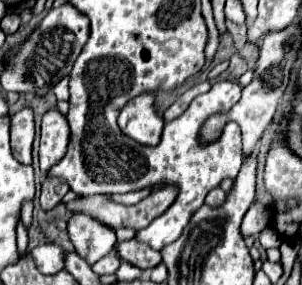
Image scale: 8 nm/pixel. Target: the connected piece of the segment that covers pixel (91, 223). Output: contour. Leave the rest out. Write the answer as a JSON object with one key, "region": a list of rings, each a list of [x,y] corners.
{"region":[[[72,213],[68,219],[68,233],[76,253],[90,265],[108,255],[116,243],[114,229],[94,221],[94,217],[86,217],[84,213]]]}

